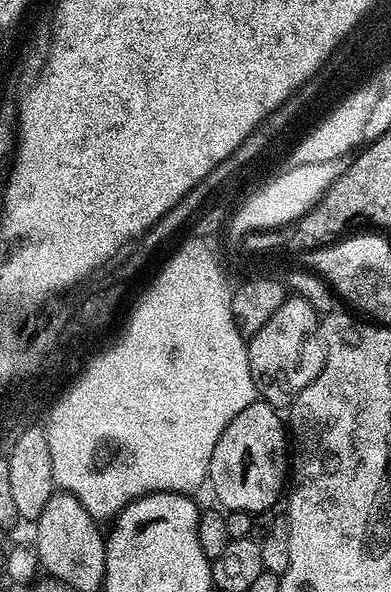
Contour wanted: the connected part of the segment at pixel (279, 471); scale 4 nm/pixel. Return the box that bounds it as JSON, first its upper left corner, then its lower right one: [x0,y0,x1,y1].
[207,401,289,513]

